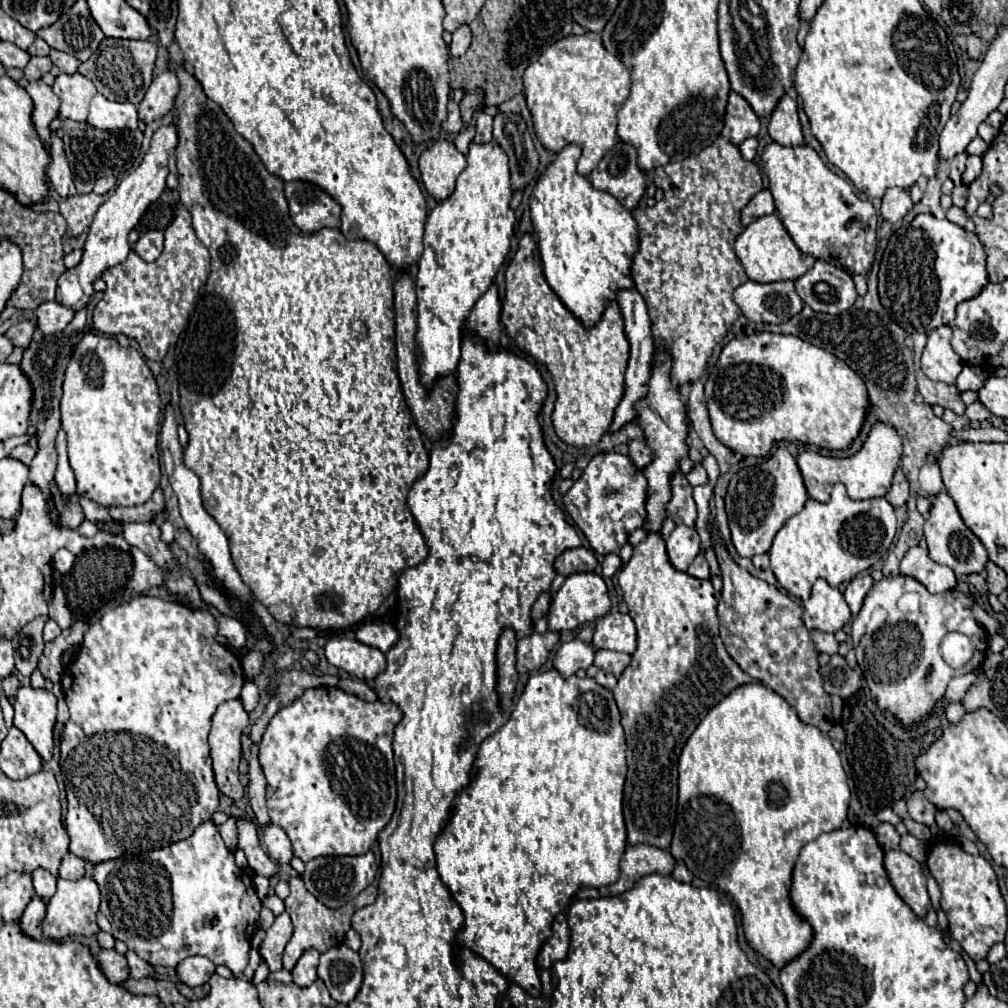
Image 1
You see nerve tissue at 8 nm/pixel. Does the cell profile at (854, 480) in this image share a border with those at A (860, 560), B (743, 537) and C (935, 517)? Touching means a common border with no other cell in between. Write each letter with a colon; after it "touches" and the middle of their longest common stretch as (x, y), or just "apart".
A: touches (846, 493)
B: touches (802, 477)
C: apart

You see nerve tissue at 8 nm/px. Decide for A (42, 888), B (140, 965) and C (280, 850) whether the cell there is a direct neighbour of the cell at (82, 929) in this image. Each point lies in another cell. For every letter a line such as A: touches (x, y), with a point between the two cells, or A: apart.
A: touches (56, 889)
B: apart
C: apart

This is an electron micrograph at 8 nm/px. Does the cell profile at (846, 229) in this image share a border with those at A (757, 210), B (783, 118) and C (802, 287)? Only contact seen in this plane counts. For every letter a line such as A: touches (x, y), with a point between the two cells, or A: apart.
A: touches (772, 199)
B: touches (787, 146)
C: touches (835, 265)

